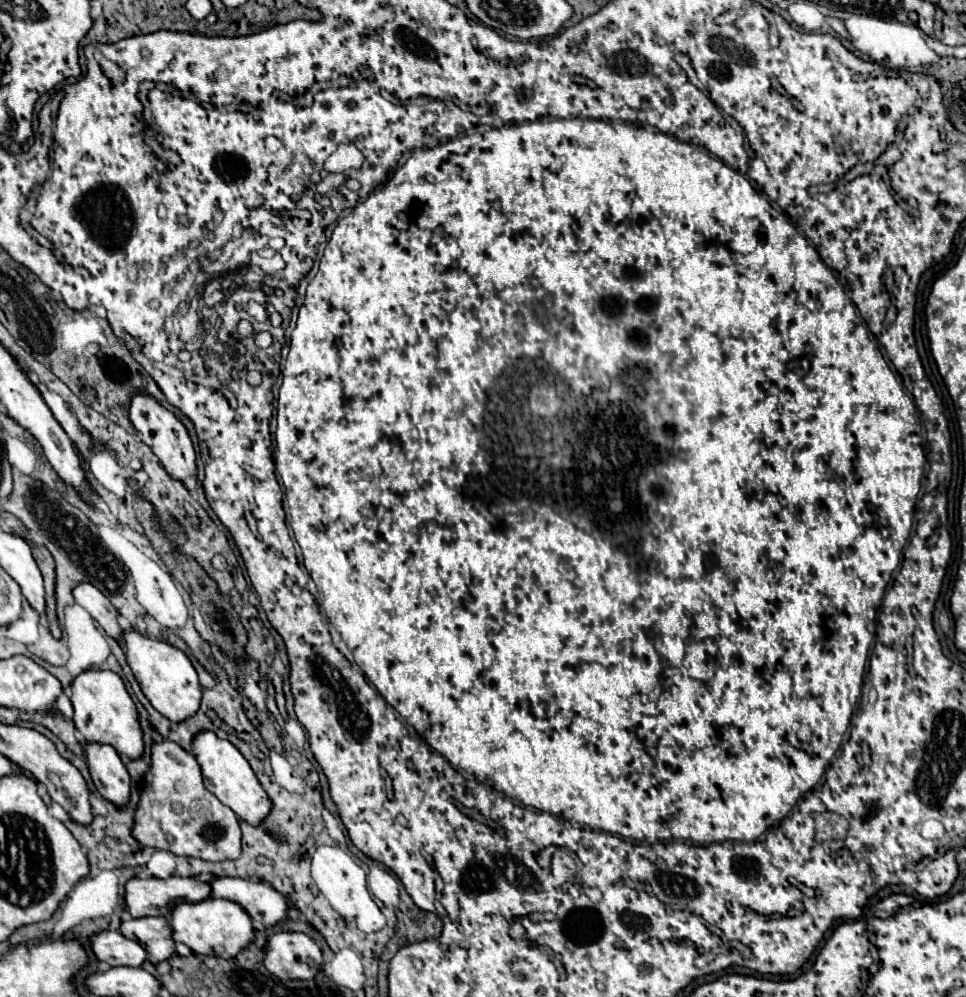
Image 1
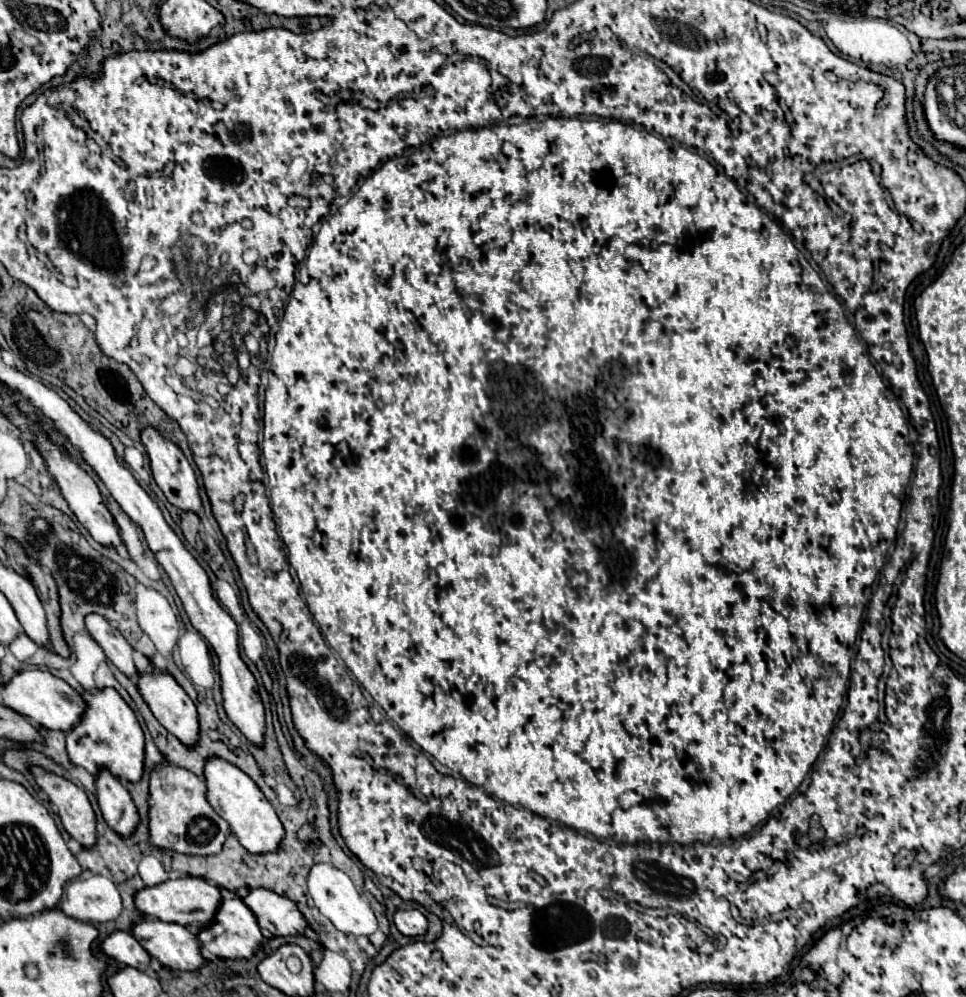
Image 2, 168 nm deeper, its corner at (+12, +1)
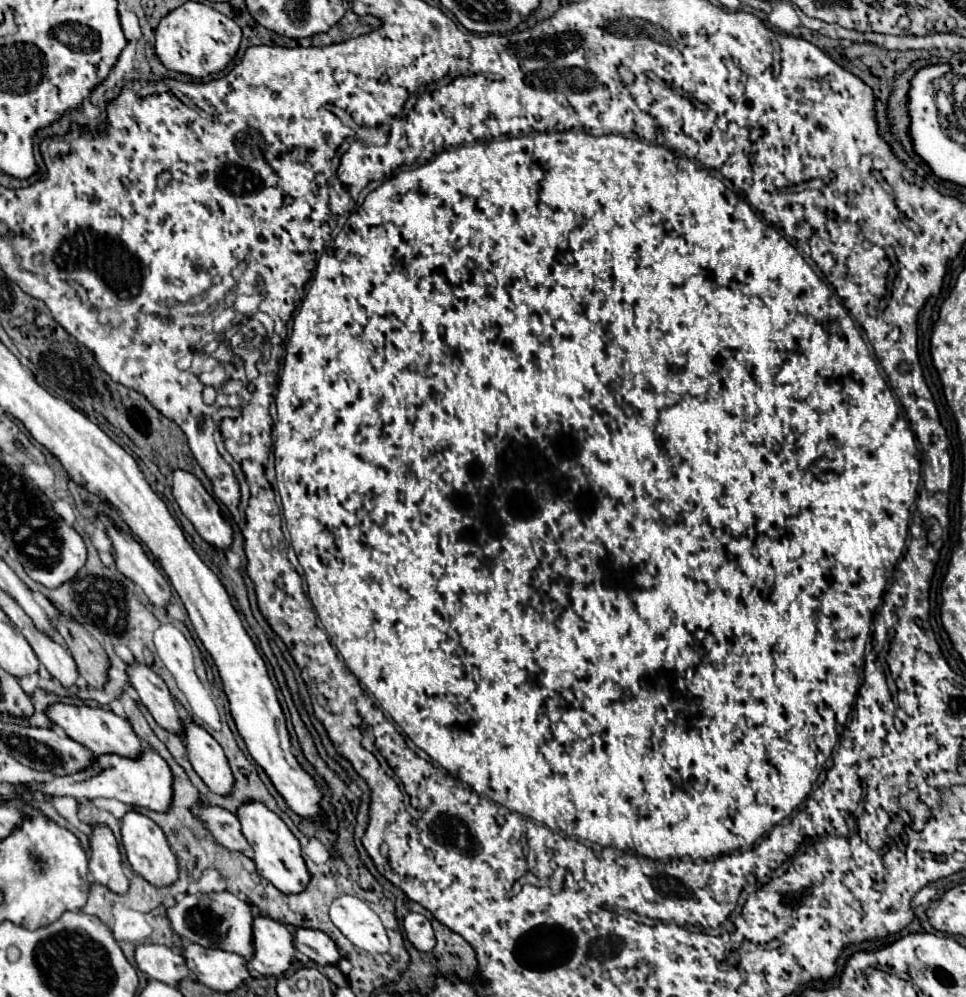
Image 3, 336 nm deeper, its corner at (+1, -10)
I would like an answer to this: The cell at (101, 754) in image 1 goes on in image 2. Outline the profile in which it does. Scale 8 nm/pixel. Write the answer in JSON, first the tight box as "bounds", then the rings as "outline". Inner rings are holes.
{"bounds":[96,771,140,837],"outline":[[[102,771],[96,779],[96,789],[98,805],[108,827],[122,837],[132,837],[140,823],[140,817],[124,783],[112,777],[108,771]]]}

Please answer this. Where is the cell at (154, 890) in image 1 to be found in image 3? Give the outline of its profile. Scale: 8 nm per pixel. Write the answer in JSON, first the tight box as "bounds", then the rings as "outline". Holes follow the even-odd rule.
{"bounds":[167,892,251,958],"outline":[[[207,892],[207,894],[183,894],[177,898],[175,906],[167,908],[167,918],[177,934],[187,942],[203,944],[205,948],[221,948],[235,952],[243,958],[251,956],[251,924],[247,902],[239,900],[231,892]]]}

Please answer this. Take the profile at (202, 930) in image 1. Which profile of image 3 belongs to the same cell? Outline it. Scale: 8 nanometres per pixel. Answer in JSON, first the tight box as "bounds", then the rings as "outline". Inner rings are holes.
{"bounds":[247,916,293,976],"outline":[[[257,916],[253,920],[253,956],[247,958],[247,968],[249,972],[257,972],[261,976],[281,976],[291,960],[293,960],[293,936],[289,932],[289,928],[269,916]]]}

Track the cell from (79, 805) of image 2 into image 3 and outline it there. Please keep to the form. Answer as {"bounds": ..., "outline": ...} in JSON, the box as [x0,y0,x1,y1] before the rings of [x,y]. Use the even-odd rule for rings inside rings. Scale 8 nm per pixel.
{"bounds":[89,824,127,892],"outline":[[[91,824],[89,834],[89,870],[95,882],[105,884],[113,892],[127,890],[127,876],[121,866],[121,854],[117,848],[117,840],[109,826]]]}

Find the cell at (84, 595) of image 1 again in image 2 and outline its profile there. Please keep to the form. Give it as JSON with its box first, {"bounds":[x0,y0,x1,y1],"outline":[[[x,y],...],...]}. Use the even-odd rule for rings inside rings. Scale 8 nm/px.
{"bounds":[86,615,138,679],"outline":[[[88,615],[86,617],[86,627],[92,639],[102,647],[106,657],[128,677],[134,679],[138,677],[136,663],[132,659],[132,647],[130,643],[120,635],[118,629],[114,629],[104,617],[100,615]]]}

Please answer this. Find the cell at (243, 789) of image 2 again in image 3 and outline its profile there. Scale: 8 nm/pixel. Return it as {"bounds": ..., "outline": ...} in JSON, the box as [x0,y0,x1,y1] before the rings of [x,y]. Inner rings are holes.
{"bounds":[237,800,311,894],"outline":[[[259,800],[243,802],[237,810],[237,818],[241,822],[243,836],[251,844],[253,860],[255,860],[255,866],[257,866],[259,874],[263,878],[267,878],[271,884],[275,884],[281,892],[287,892],[287,894],[301,892],[307,886],[311,876],[309,876],[307,866],[303,862],[299,840],[289,830],[289,826],[275,812],[271,812],[265,804],[261,804]]]}

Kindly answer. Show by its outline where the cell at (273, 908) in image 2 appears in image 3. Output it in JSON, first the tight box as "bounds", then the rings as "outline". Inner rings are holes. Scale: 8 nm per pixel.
{"bounds":[293,928,341,966],"outline":[[[295,928],[293,946],[295,946],[297,952],[309,956],[311,960],[315,960],[321,966],[337,964],[337,960],[341,958],[339,948],[335,946],[335,942],[321,930]]]}

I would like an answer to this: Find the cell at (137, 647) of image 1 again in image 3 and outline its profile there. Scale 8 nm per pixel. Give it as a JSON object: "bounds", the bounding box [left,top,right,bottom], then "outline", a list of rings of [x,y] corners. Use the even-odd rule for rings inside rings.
{"bounds":[183,722,233,794],"outline":[[[183,722],[183,740],[193,770],[215,794],[229,794],[233,776],[219,742],[197,722]]]}

